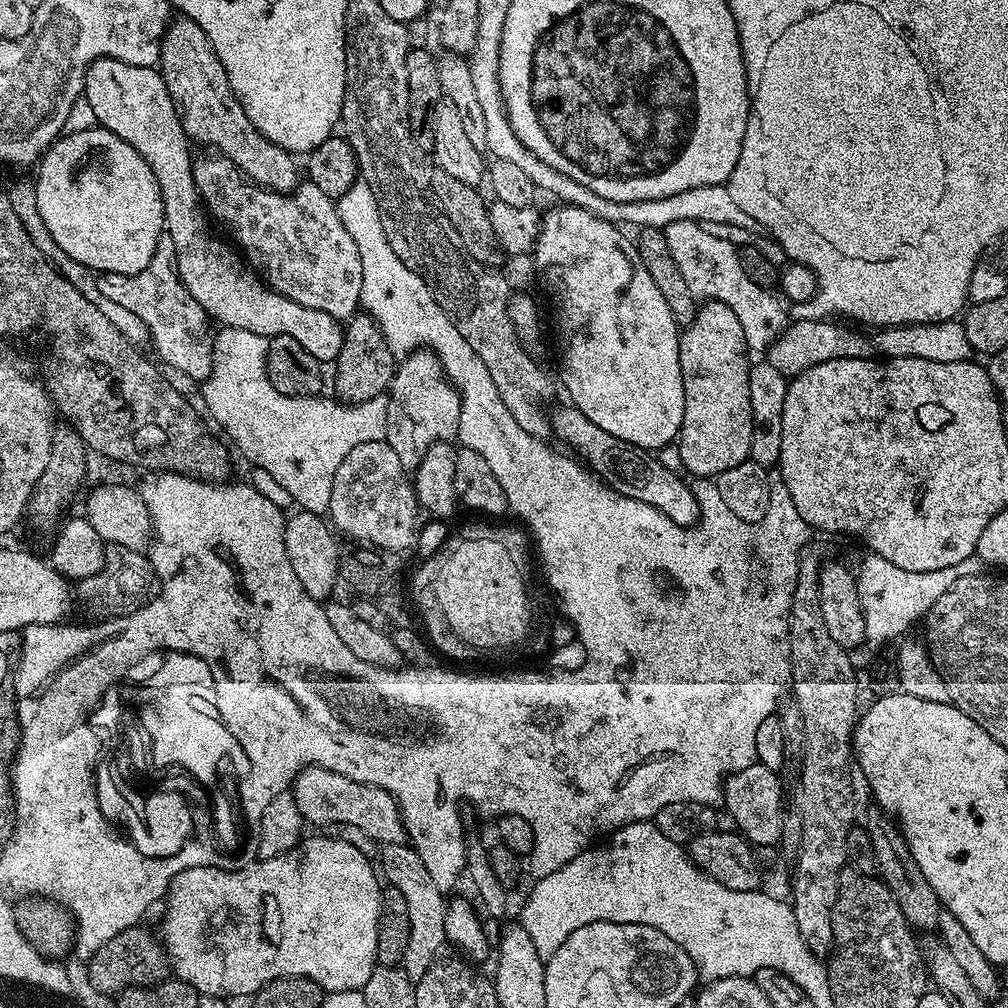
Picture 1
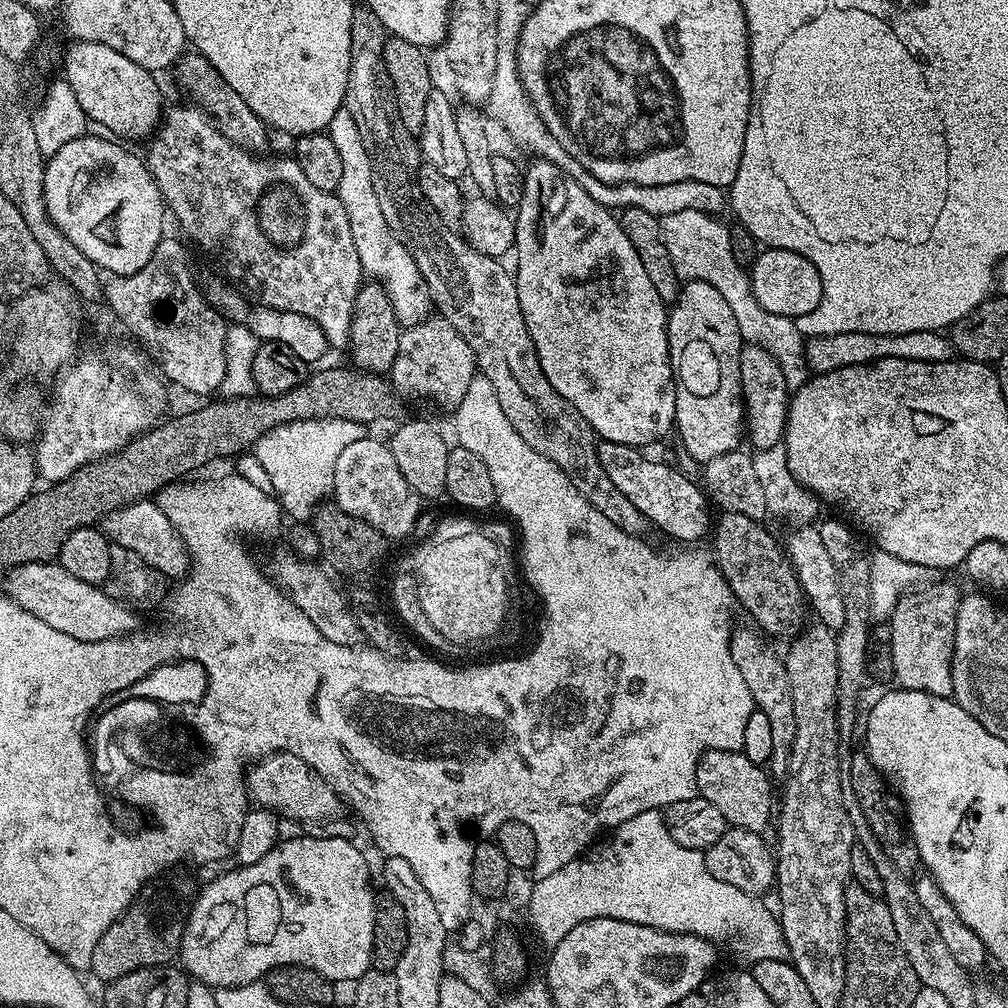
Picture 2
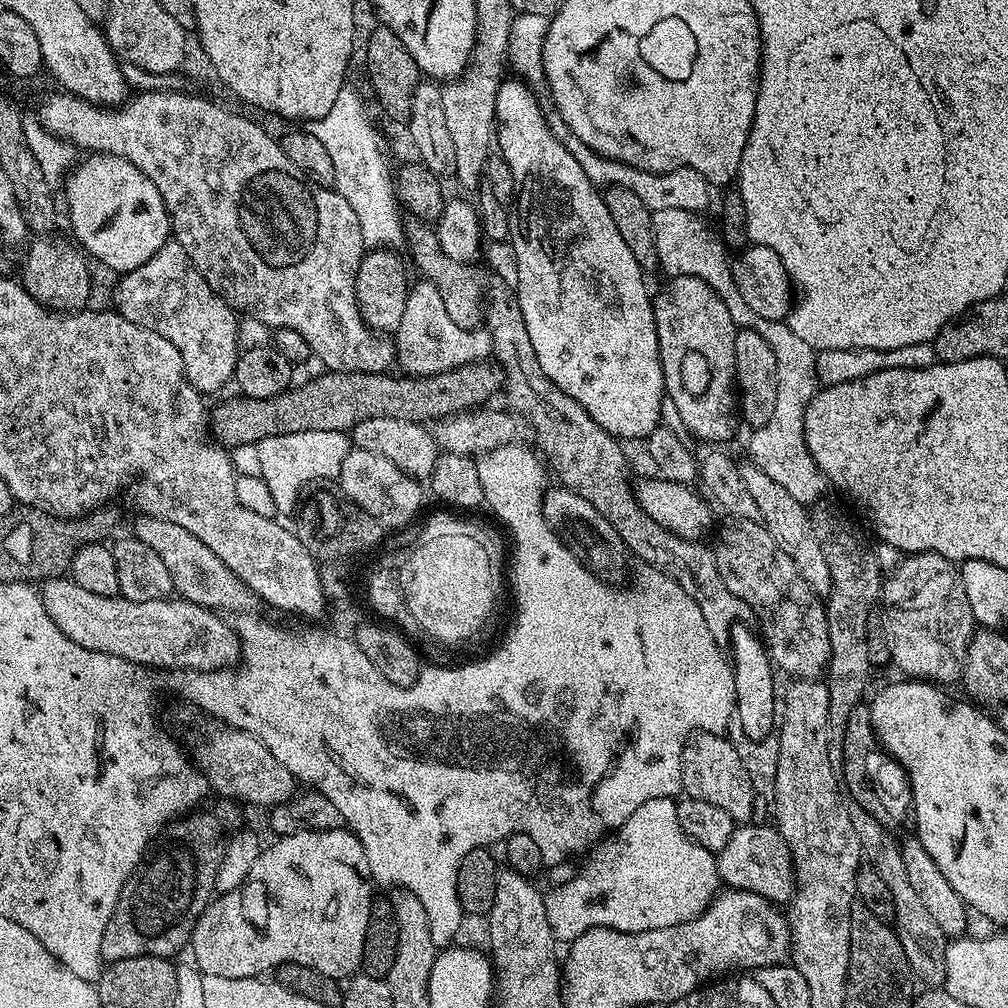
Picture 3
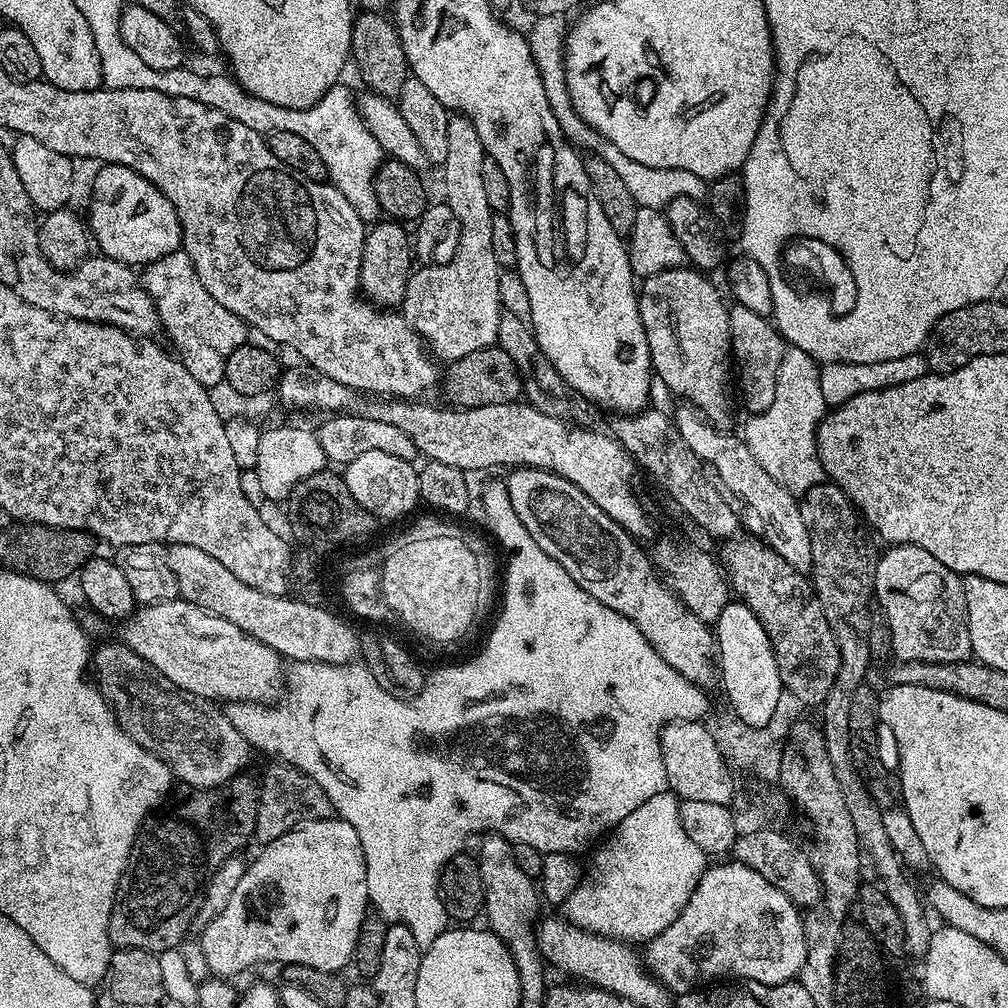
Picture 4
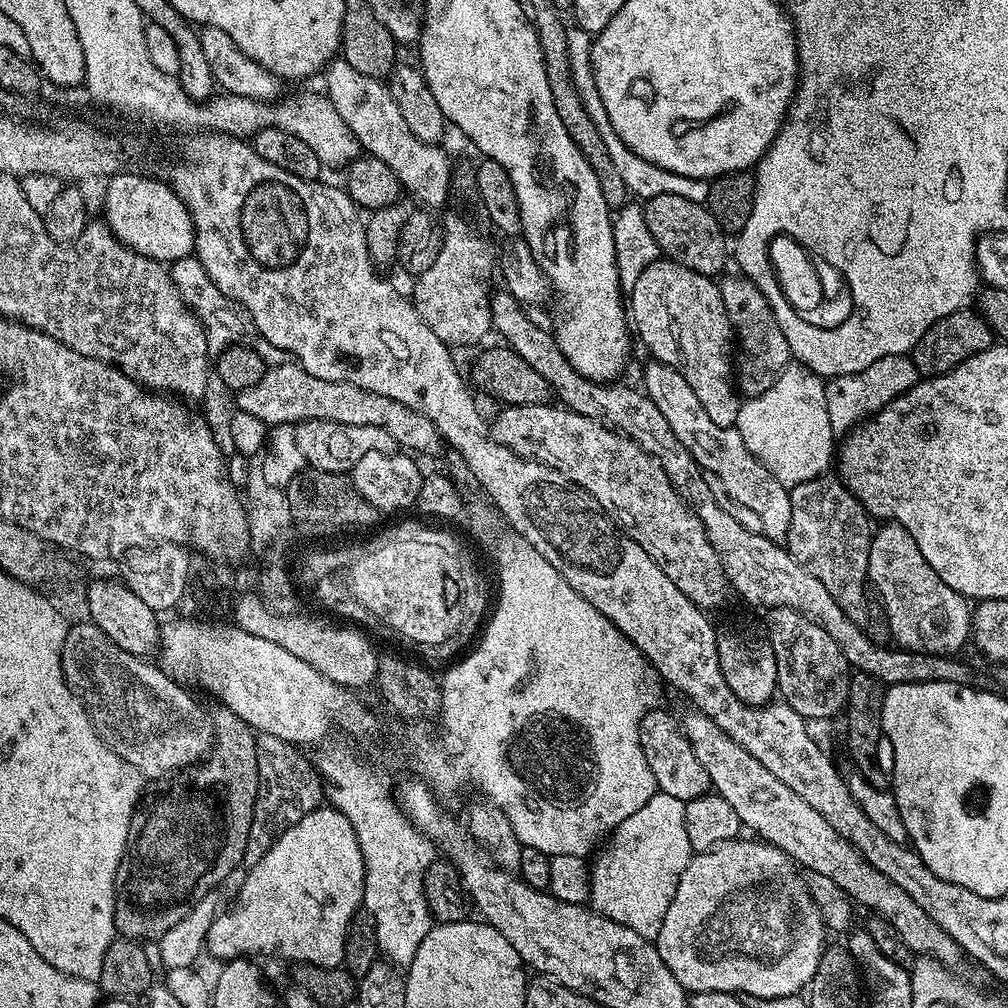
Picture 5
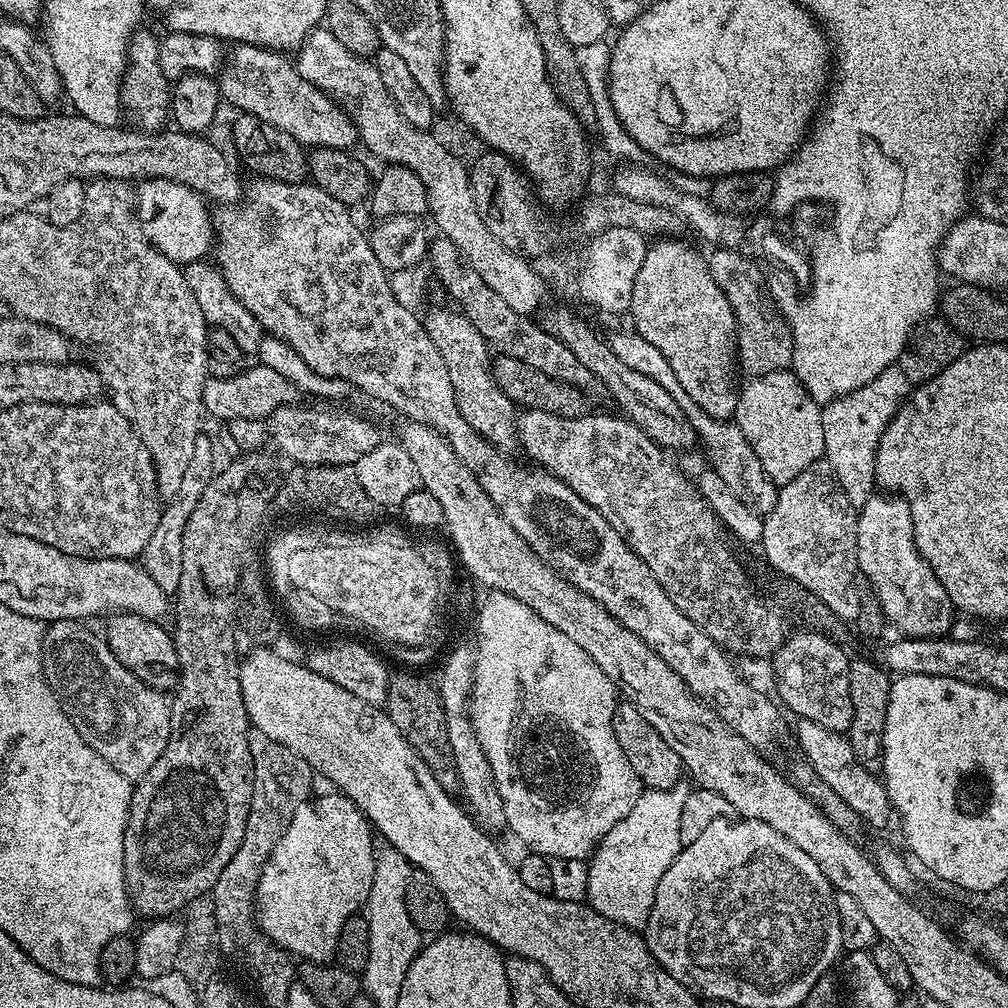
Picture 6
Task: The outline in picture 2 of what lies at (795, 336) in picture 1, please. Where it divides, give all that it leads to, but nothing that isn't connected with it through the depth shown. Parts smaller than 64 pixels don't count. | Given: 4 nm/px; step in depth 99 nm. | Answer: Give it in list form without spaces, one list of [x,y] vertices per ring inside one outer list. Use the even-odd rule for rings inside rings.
[[[914,330],[914,334],[830,334],[811,337],[804,345],[804,357],[809,369],[819,374],[846,366],[872,364],[875,360],[902,358],[914,362],[946,362],[953,359],[951,339],[943,331]]]

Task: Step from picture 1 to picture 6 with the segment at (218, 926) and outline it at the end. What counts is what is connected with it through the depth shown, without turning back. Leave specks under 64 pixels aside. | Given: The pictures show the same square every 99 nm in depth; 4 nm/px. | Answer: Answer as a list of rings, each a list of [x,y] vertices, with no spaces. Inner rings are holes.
[[[336,790],[329,793],[329,796],[313,795],[300,804],[298,810],[294,810],[290,826],[286,826],[282,838],[278,838],[278,846],[274,846],[264,864],[255,896],[254,916],[260,931],[293,957],[298,958],[304,952],[304,955],[314,957],[314,963],[323,963],[328,959],[340,924],[348,912],[363,900],[376,868],[378,851],[378,844],[372,841],[374,829],[364,817],[364,812],[349,796]]]

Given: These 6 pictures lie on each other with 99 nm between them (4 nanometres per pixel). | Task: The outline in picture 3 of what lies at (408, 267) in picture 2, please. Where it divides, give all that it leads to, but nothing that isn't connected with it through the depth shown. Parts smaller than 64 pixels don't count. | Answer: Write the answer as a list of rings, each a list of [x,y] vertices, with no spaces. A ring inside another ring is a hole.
[[[345,86],[338,98],[334,98],[330,114],[311,121],[310,131],[330,153],[330,162],[334,162],[334,190],[350,202],[350,210],[354,210],[358,217],[358,230],[362,230],[365,245],[372,250],[403,249],[406,244],[405,221],[400,220],[401,205],[390,172],[388,176],[388,160],[380,149],[380,136],[352,86]]]

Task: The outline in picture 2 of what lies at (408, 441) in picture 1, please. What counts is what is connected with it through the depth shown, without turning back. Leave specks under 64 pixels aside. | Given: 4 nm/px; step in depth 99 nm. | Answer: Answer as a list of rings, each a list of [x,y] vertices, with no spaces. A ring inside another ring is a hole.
[[[429,315],[428,319],[401,331],[398,354],[390,373],[390,383],[401,397],[421,396],[424,400],[433,400],[440,408],[455,410],[476,375],[474,350],[470,350],[466,338],[443,316]]]

